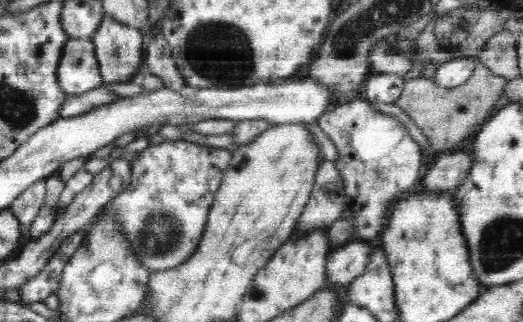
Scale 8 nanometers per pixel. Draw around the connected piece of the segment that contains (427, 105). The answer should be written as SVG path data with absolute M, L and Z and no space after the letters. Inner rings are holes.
M478 61L468 82L451 88L437 85L433 77L425 78L421 75L417 78L405 78L403 92L395 104L416 122L423 134L429 138L435 152L445 152L453 150L463 138L478 131L489 119L495 111L495 104L502 98L507 82L507 79L495 75Z

